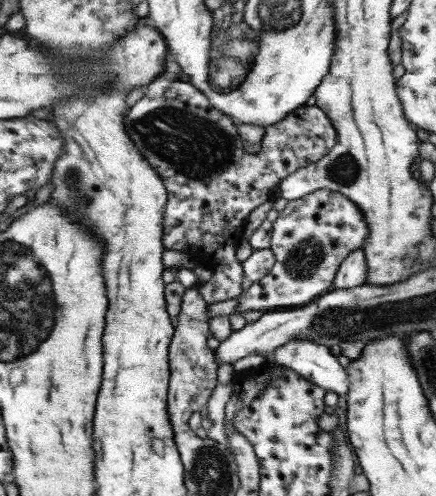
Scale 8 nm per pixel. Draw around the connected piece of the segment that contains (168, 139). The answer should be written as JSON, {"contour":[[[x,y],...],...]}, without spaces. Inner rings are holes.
{"contour":[[[164,74],[156,78],[154,82],[151,82],[147,90],[148,92],[146,92],[146,96],[136,101],[134,106],[131,106],[130,111],[128,111],[127,114],[126,122],[127,130],[128,133],[131,134],[132,141],[135,142],[136,146],[139,146],[140,153],[144,154],[144,157],[148,158],[148,161],[152,162],[152,166],[156,166],[156,170],[159,170],[160,177],[162,177],[164,184],[168,186],[168,193],[171,194],[168,196],[168,210],[166,211],[165,223],[163,224],[164,232],[166,232],[163,238],[164,244],[168,249],[178,250],[190,255],[190,263],[204,265],[206,269],[211,271],[226,270],[226,272],[214,272],[214,278],[210,278],[208,286],[206,286],[206,282],[198,285],[198,292],[201,292],[201,295],[208,304],[211,305],[217,302],[224,302],[226,300],[239,298],[244,290],[244,288],[242,288],[242,282],[244,282],[245,279],[243,262],[240,262],[240,260],[236,258],[235,253],[218,254],[218,252],[224,250],[224,246],[226,246],[226,244],[236,244],[238,239],[242,239],[244,237],[247,218],[250,214],[252,214],[252,212],[254,212],[254,210],[256,210],[256,208],[264,204],[264,202],[271,201],[270,192],[272,192],[272,188],[280,186],[279,184],[287,176],[294,174],[296,170],[306,168],[306,166],[310,166],[310,164],[319,162],[322,158],[324,158],[324,156],[328,155],[334,147],[336,147],[336,143],[338,143],[338,136],[336,134],[337,130],[334,128],[334,124],[332,124],[332,120],[329,119],[329,114],[325,110],[322,110],[322,108],[320,108],[317,104],[312,106],[304,105],[300,108],[296,108],[294,112],[290,112],[286,119],[280,120],[280,122],[276,122],[276,124],[265,128],[266,134],[264,134],[264,138],[262,138],[260,145],[258,145],[257,149],[250,149],[243,140],[243,137],[240,136],[239,128],[236,124],[234,124],[235,120],[233,119],[233,116],[214,108],[209,96],[206,96],[204,92],[187,79],[183,82]],[[198,247],[201,248],[201,253],[198,256],[196,256],[196,253],[195,255],[191,255],[191,252],[193,254],[194,250],[198,250]]]}

